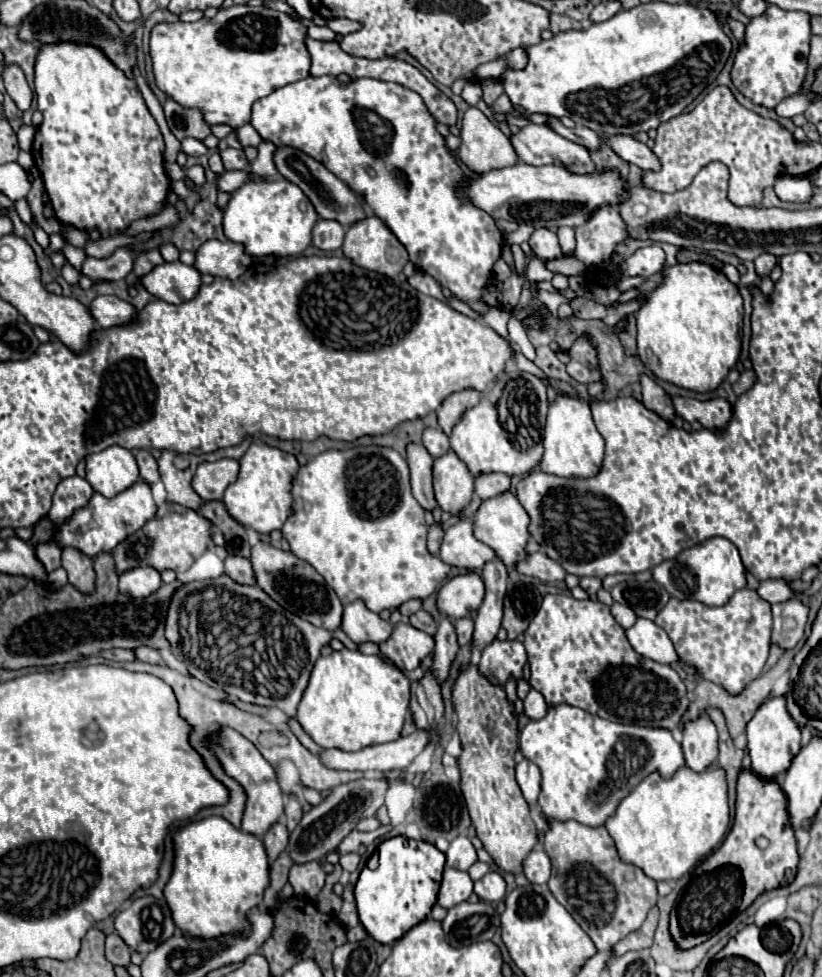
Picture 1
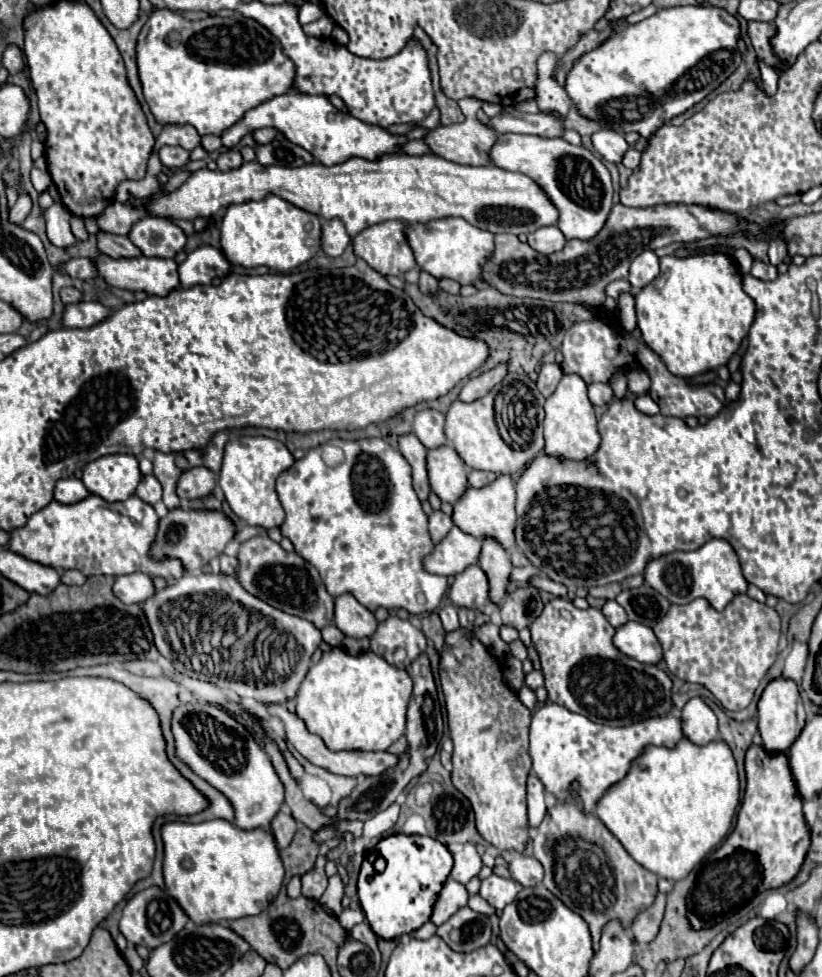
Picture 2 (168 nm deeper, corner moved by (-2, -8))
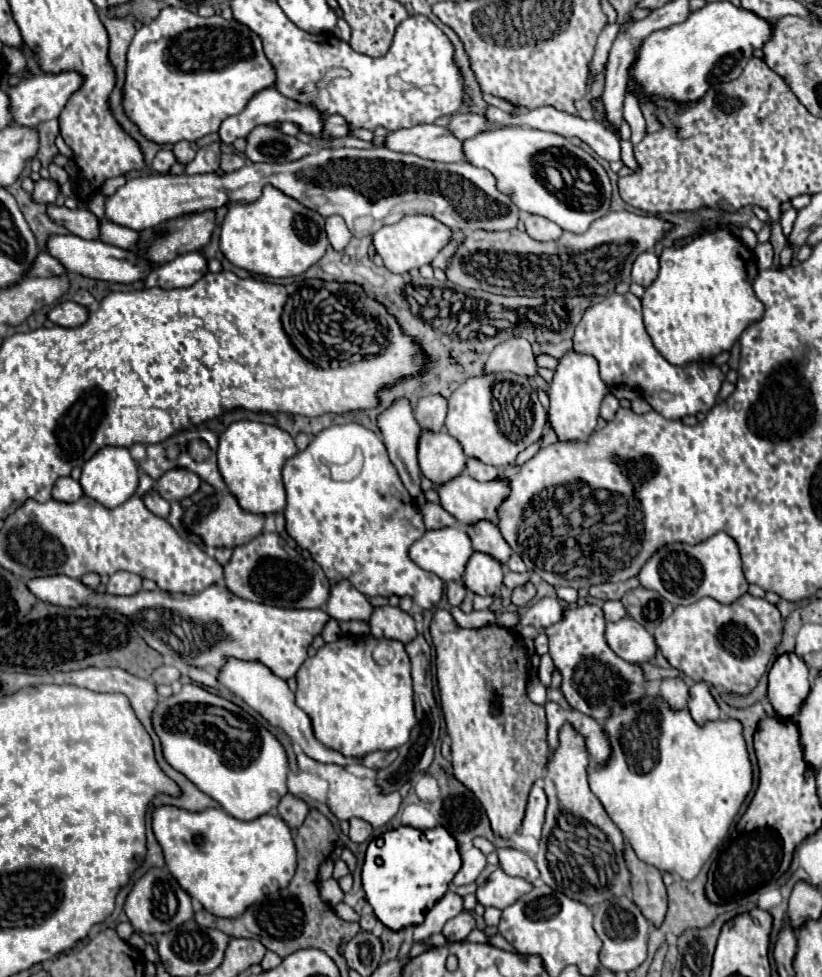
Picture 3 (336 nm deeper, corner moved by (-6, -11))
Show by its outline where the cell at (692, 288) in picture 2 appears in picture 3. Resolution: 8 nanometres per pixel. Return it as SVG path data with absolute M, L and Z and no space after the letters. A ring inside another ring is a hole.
M722 228L704 232L682 248L666 248L660 256L658 278L642 296L644 324L656 350L674 366L728 352L740 334L764 316L764 306L752 290L756 276L754 254Z

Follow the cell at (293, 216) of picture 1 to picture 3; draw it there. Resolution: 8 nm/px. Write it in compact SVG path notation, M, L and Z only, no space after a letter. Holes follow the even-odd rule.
M266 186L262 190L260 200L252 202L252 204L232 204L228 208L228 214L220 226L220 250L222 254L238 268L244 268L248 272L254 274L262 274L262 276L270 276L270 278L288 278L288 276L300 276L302 272L306 272L312 264L316 264L326 248L328 248L328 238L326 238L326 230L324 230L324 218L302 206L300 202L296 202L294 198L286 196L284 192L280 192L274 186Z

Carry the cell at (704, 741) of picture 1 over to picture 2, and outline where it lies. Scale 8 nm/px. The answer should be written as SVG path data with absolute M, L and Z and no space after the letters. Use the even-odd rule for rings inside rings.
M692 697L684 705L682 731L690 741L696 741L696 745L706 745L718 737L718 719L700 697Z

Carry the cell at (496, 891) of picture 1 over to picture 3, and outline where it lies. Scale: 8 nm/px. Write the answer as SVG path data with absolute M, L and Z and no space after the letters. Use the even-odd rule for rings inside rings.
M502 868L490 874L490 878L476 890L476 898L482 906L494 906L504 910L506 906L514 904L522 894L530 892L532 884L522 878L508 876Z

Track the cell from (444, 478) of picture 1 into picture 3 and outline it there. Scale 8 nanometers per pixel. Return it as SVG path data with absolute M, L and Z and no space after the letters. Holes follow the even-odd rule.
M422 430L418 442L418 464L422 474L436 486L466 470L466 454L460 448L460 442L450 434Z

